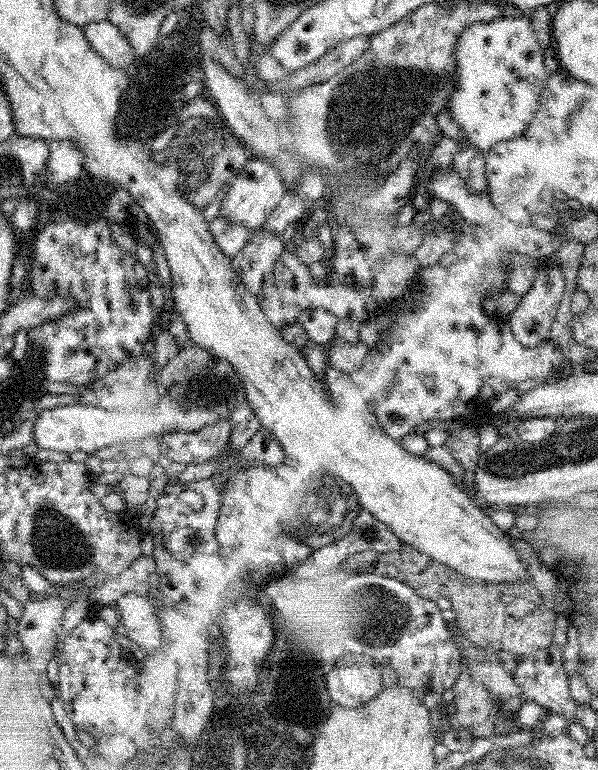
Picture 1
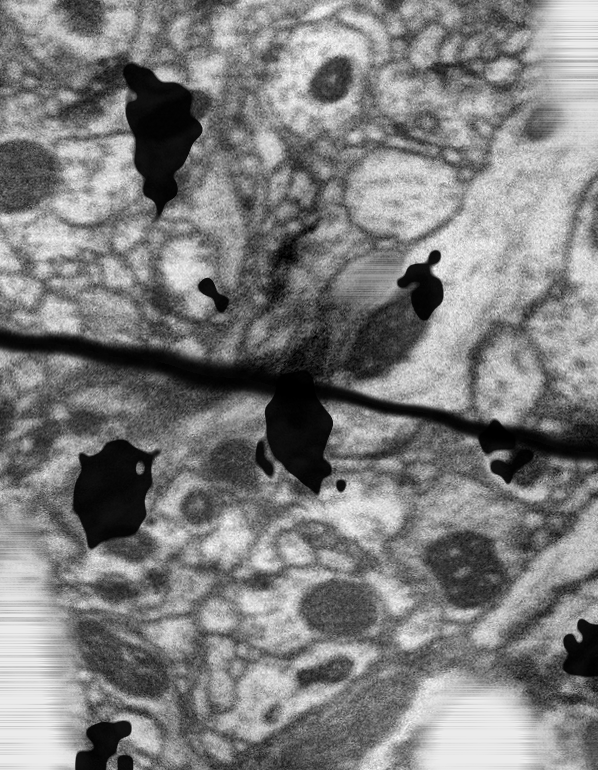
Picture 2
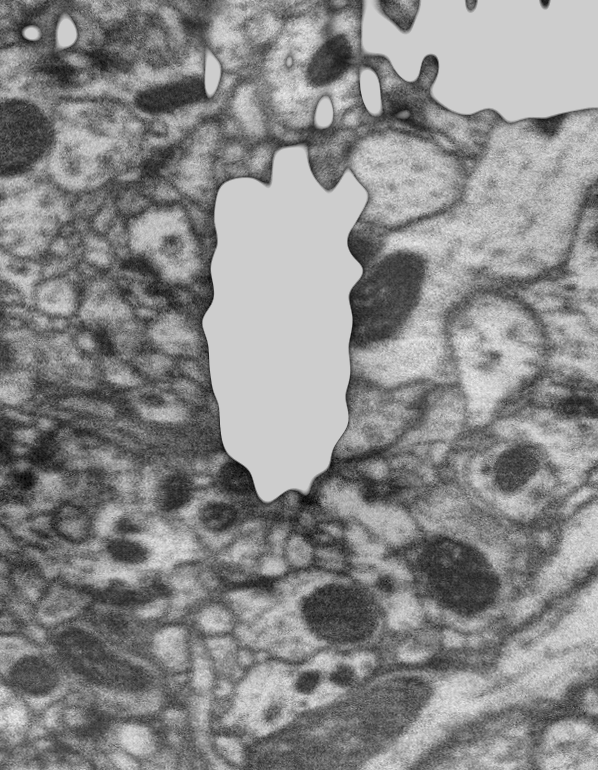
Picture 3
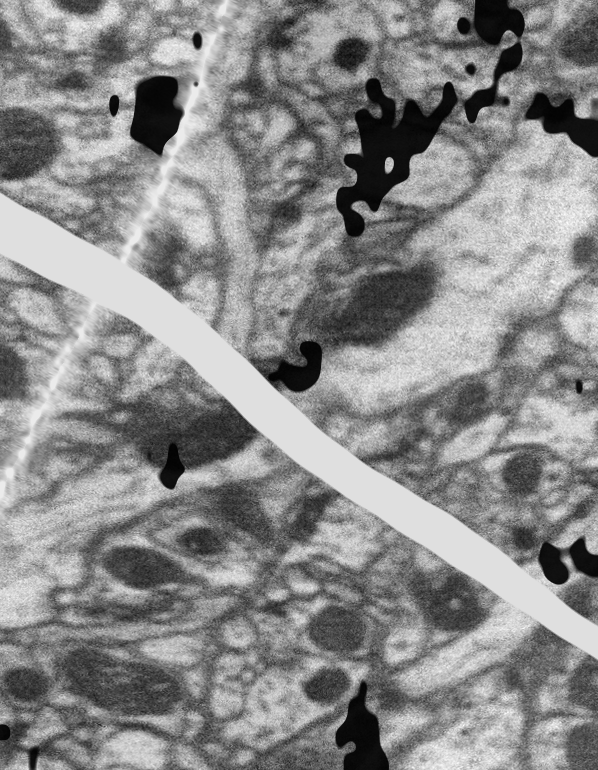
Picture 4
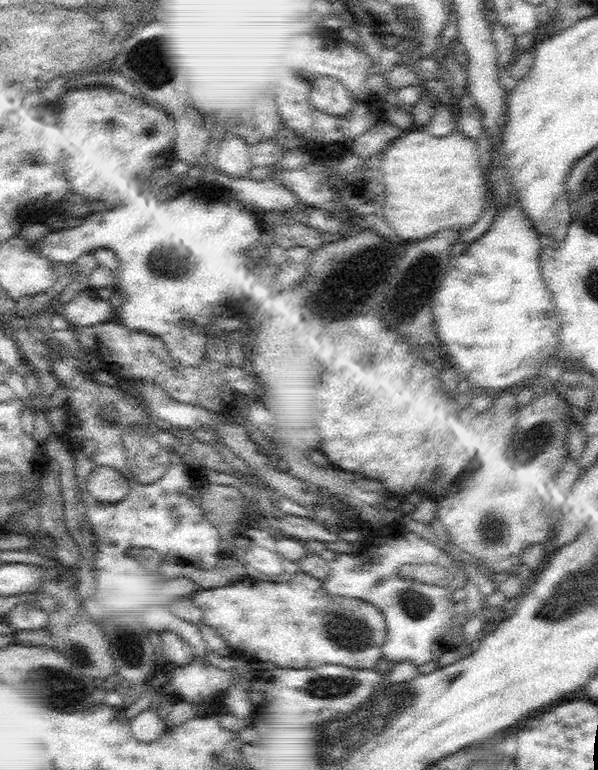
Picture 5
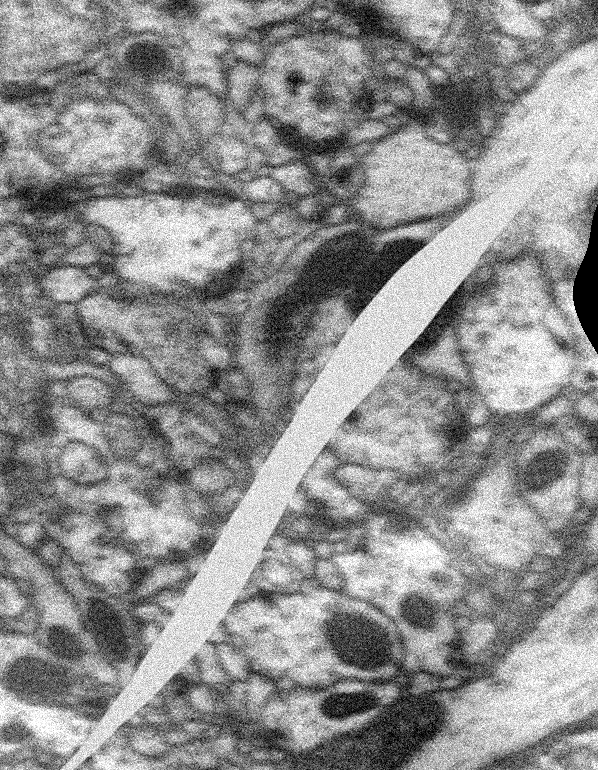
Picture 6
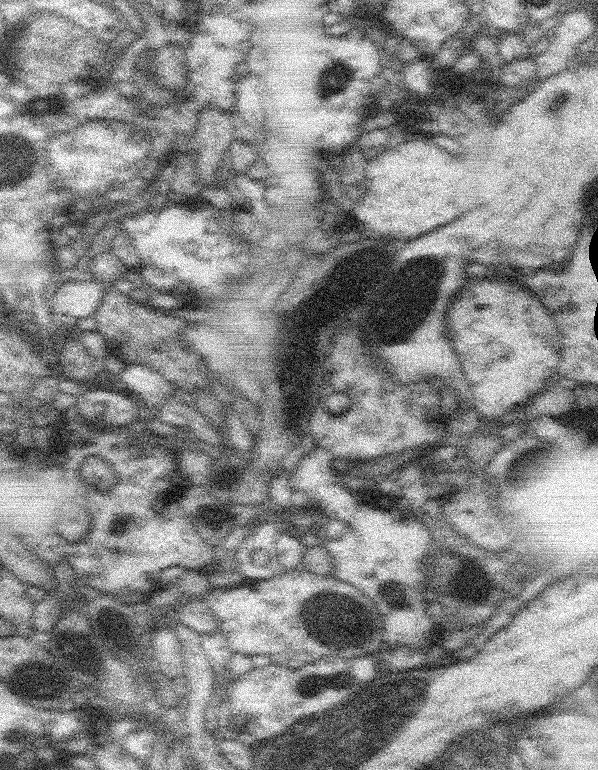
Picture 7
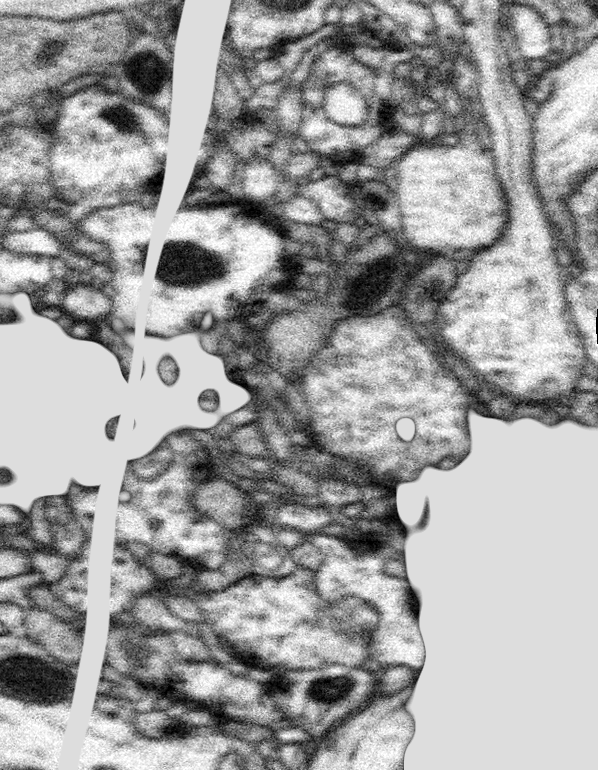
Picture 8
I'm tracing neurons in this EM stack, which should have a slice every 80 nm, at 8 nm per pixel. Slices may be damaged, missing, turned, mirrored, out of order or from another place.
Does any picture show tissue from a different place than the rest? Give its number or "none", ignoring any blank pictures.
1

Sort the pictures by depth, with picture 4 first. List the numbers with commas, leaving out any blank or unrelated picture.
4, 2, 3, 7, 6, 5, 8

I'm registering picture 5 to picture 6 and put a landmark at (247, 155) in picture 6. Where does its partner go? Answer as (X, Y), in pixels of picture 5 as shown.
(248, 152)

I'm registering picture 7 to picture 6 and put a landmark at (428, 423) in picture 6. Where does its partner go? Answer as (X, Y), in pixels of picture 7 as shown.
(415, 412)

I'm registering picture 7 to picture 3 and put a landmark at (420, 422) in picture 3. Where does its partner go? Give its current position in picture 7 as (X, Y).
(430, 430)

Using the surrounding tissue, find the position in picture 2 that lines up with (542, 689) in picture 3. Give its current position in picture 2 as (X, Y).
(535, 669)

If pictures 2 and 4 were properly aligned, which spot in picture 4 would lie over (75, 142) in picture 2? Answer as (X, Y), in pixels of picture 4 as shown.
(70, 111)

